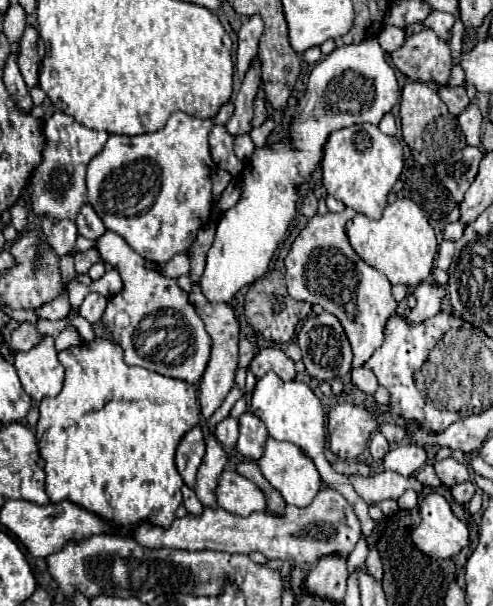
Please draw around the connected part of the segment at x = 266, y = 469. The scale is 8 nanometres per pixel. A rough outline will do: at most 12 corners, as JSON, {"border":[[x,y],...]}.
{"border":[[269,438],[259,464],[287,504],[309,506],[321,488],[297,444]]}

